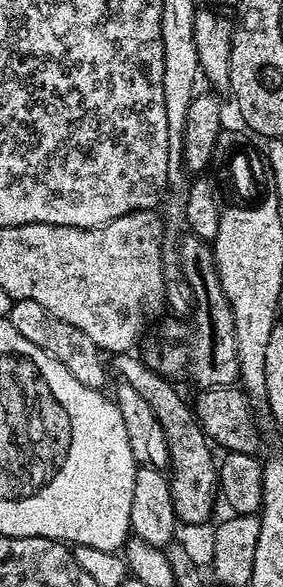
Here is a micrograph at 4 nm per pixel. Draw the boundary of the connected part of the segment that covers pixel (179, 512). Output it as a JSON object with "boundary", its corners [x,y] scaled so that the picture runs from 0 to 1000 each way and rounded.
{"boundary":[[[463,598],[413,600],[392,608],[389,627],[413,634],[420,646],[473,658],[491,671],[516,678],[519,690],[569,721],[572,738],[587,743],[587,760],[597,763],[590,796],[601,809],[590,813],[611,869],[625,888],[650,893],[721,893],[749,879],[749,871],[770,859],[770,784],[749,779],[742,751],[721,739],[707,717],[693,714],[682,690],[650,683],[650,675],[618,661],[597,642],[565,634],[530,630],[491,605]]]}

